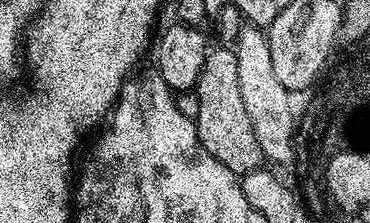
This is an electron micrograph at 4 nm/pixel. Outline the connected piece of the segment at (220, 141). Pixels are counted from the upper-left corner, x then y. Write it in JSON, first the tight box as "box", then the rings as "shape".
{"box":[194,45,265,177],"shape":[[[216,45],[209,50],[194,90],[198,97],[198,117],[194,122],[206,153],[222,161],[222,165],[226,165],[226,169],[238,177],[261,170],[265,158],[259,148],[250,116],[246,113],[245,102],[242,101],[238,85],[238,57],[231,46]]]}

